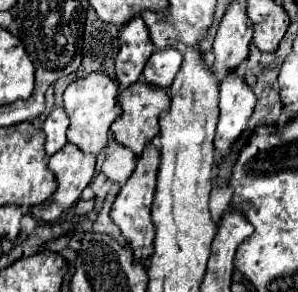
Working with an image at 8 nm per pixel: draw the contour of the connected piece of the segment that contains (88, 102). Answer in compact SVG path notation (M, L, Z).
M90 73L64 91L64 109L70 117L70 127L68 127L68 141L76 143L84 153L94 153L98 155L108 141L108 131L110 125L120 117L122 109L118 105L118 81L106 73Z

